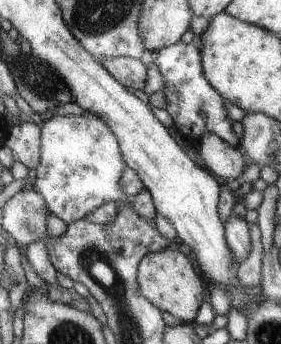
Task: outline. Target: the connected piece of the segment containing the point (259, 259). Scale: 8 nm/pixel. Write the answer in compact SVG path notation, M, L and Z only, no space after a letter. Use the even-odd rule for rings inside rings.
M255 222L249 224L251 238L251 252L245 256L243 262L238 264L237 274L240 281L249 288L258 287L261 282L261 270L263 268L263 239L262 232Z

